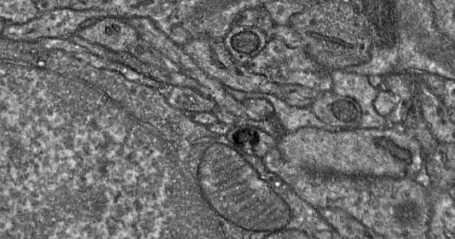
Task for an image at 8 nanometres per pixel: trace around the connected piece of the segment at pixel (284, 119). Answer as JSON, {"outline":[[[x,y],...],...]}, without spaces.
{"outline":[[[227,89],[236,100],[242,103],[248,99],[265,99],[270,102],[275,109],[274,116],[280,121],[284,132],[294,132],[303,127],[314,127],[326,131],[353,130],[326,124],[313,113],[311,107],[291,106],[284,99],[273,94]]]}

